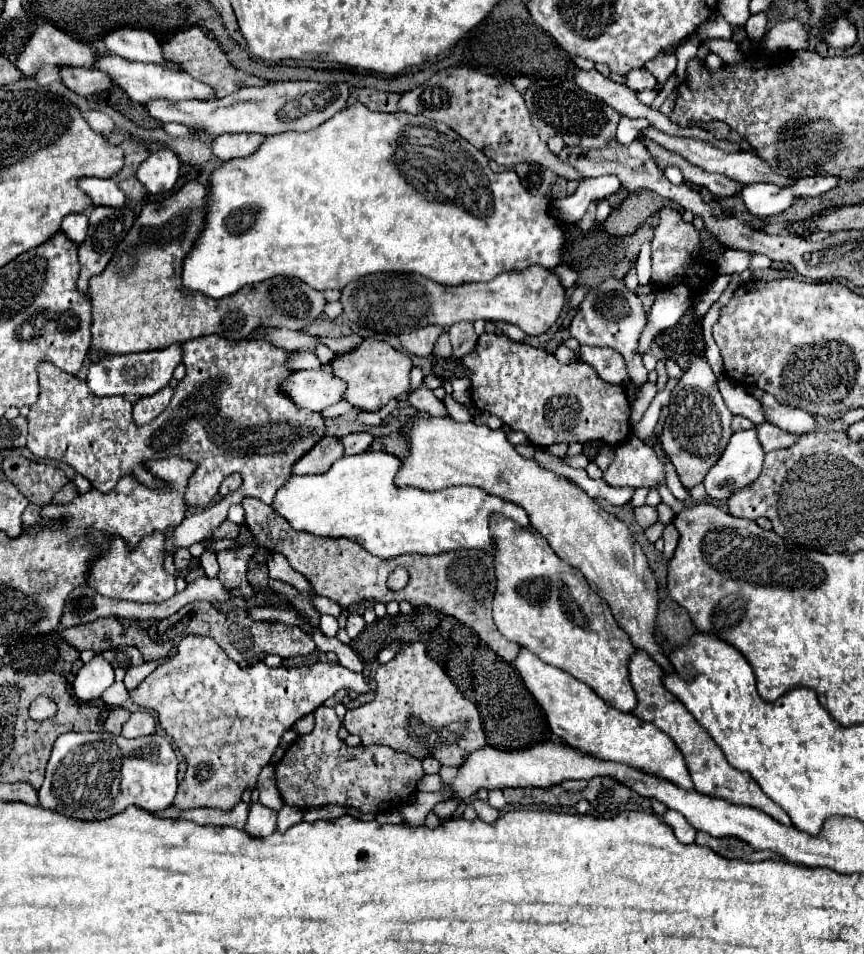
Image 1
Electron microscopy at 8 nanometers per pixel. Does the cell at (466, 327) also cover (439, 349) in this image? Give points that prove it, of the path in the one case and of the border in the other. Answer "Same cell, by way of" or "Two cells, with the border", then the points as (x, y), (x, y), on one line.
Two cells, with the border (447, 330), (452, 345), (453, 355)

